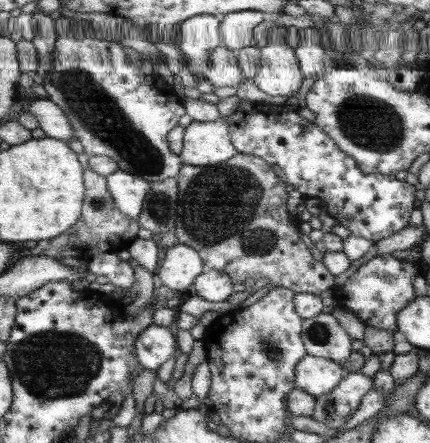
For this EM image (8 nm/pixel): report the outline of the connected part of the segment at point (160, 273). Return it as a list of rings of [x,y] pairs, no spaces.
[[[176,244],[166,248],[162,263],[155,270],[154,276],[158,277],[158,281],[164,287],[179,294],[188,285],[192,285],[203,270],[204,262],[197,250],[187,245]]]

